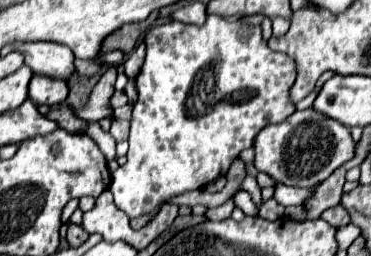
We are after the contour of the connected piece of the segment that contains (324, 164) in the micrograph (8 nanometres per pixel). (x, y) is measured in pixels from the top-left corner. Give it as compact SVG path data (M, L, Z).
M315 109L295 111L283 123L263 127L257 133L253 147L255 169L267 173L275 183L289 187L313 187L355 155L355 141L351 139L349 129Z

